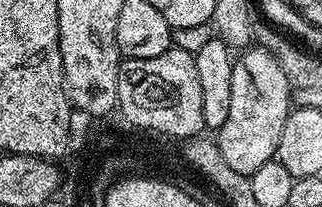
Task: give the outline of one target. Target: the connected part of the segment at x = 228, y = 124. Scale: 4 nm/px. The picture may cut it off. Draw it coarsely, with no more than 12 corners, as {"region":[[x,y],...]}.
{"region":[[259,46],[233,59],[215,133],[238,174],[276,155],[290,111],[282,66]]}

